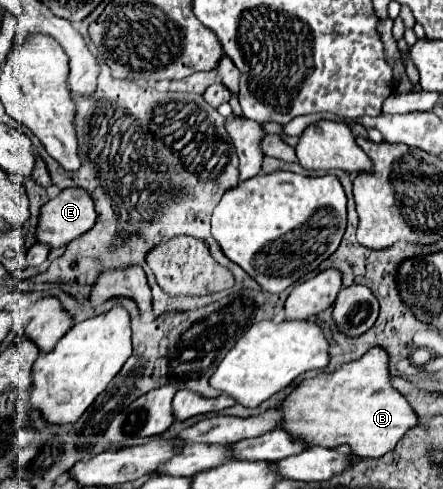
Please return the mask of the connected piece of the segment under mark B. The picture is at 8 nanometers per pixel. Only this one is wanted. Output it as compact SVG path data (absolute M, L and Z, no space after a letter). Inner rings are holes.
M373 346L359 360L345 362L333 372L301 380L281 406L285 410L283 428L305 438L309 446L335 448L349 444L353 454L361 458L379 458L387 454L421 422L411 402L393 388L389 354L381 346Z

